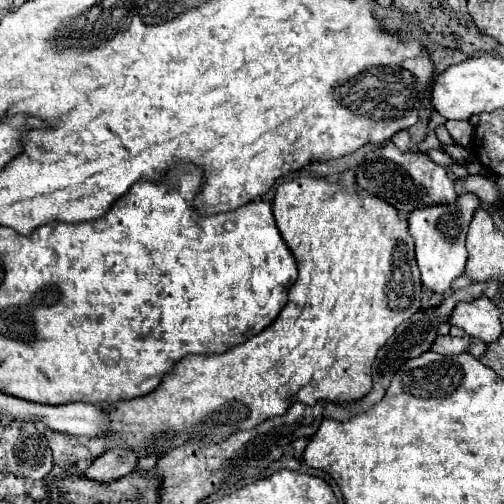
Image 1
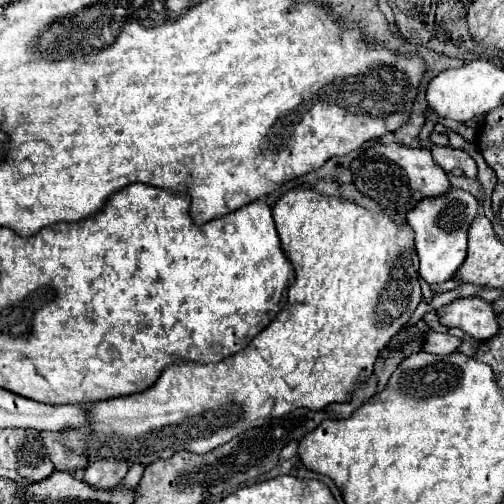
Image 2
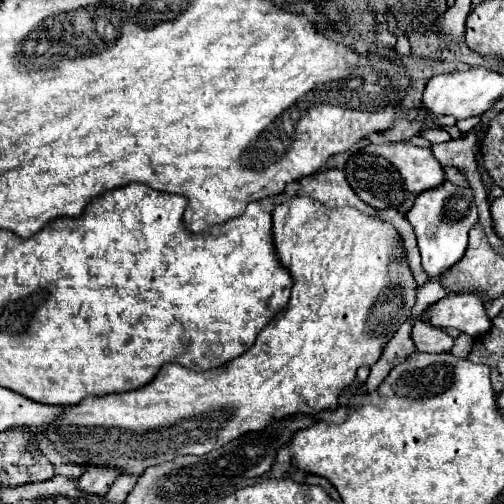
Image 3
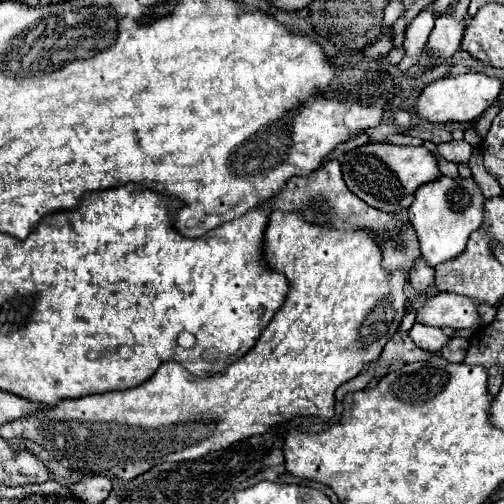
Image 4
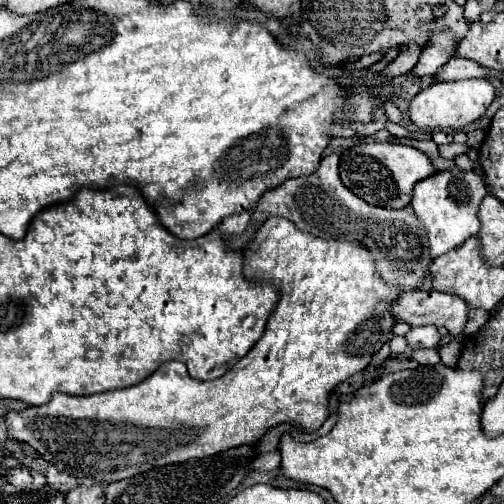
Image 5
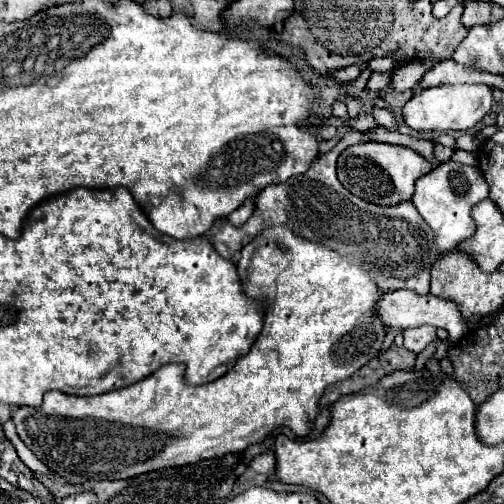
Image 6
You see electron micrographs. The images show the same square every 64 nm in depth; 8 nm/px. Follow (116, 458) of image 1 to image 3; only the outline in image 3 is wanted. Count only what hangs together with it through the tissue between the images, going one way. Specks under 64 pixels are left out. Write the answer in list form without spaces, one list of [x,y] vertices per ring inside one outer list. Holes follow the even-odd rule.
[[[88,466],[86,472],[80,476],[78,480],[78,488],[86,494],[94,494],[94,496],[106,496],[106,492],[110,490],[112,482],[118,478],[120,474],[116,472],[116,468],[96,468],[96,466]]]

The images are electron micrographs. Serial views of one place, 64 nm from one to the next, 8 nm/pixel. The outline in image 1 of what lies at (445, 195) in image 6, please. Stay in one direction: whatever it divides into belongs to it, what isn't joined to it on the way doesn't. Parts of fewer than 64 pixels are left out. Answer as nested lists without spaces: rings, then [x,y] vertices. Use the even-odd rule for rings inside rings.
[[[460,192],[454,204],[438,204],[438,206],[422,206],[410,212],[408,224],[410,232],[416,240],[416,262],[422,274],[422,284],[432,292],[448,292],[454,278],[464,274],[466,266],[466,232],[472,222],[474,212],[480,208],[478,196],[470,192]]]

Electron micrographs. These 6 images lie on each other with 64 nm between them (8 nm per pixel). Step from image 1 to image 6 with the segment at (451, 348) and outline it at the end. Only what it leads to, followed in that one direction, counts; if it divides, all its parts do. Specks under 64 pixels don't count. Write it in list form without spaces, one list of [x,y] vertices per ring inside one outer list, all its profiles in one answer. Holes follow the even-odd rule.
[[[432,326],[408,328],[408,330],[402,332],[402,336],[404,336],[404,348],[420,354],[430,342],[436,340],[436,328],[432,328]]]

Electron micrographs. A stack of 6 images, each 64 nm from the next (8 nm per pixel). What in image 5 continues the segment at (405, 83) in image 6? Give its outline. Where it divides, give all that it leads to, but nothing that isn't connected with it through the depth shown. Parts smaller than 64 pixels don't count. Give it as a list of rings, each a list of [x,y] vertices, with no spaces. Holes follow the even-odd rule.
[[[438,32],[438,36],[432,38],[432,44],[422,50],[420,60],[410,70],[410,74],[416,76],[416,78],[436,74],[436,70],[448,62],[452,52],[454,52],[452,32]]]

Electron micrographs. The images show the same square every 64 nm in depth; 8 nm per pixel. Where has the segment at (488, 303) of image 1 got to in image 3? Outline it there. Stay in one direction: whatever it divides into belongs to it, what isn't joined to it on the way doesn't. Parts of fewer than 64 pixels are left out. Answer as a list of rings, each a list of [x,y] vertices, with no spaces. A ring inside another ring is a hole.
[[[448,294],[438,302],[430,304],[428,320],[436,328],[458,328],[470,336],[480,336],[492,326],[492,320],[486,316],[482,300],[476,294]]]

